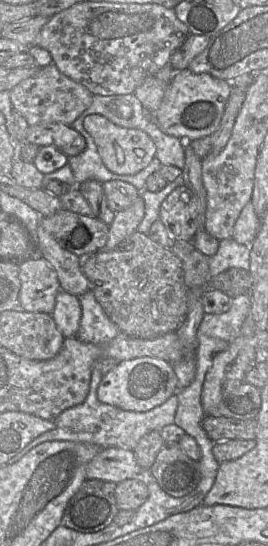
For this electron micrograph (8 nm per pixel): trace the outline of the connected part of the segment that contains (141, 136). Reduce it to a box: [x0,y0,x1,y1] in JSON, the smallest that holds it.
[84,114,158,175]

